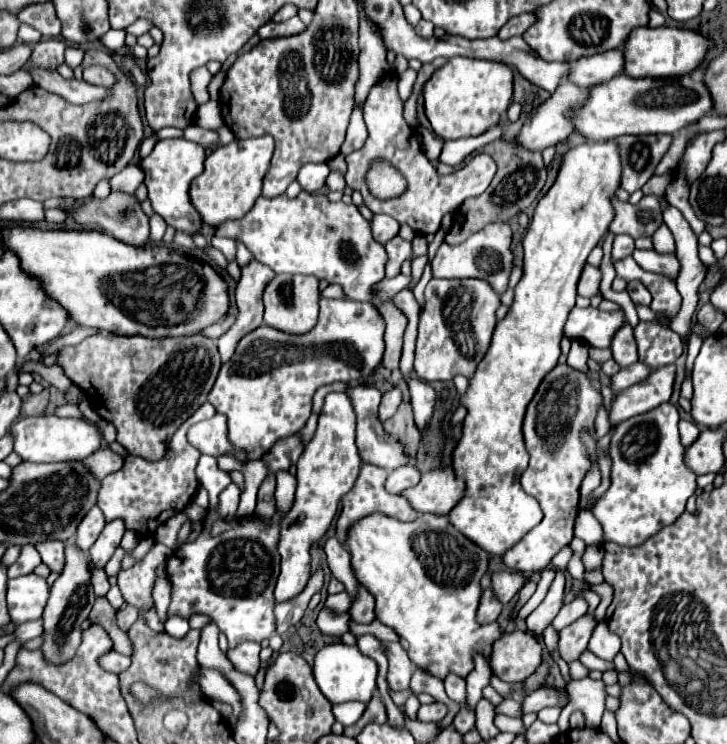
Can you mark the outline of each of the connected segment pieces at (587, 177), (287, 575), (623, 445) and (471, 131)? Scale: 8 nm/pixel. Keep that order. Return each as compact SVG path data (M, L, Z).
M584 142L580 146L570 148L560 164L556 182L552 188L540 198L534 216L530 220L528 232L524 236L524 276L516 286L514 304L504 320L498 322L496 334L492 336L492 346L480 366L476 368L474 378L470 378L470 388L462 396L462 406L468 408L464 418L462 438L452 454L452 468L456 476L466 480L466 496L450 510L450 522L468 538L472 538L480 548L490 554L502 556L510 550L524 534L528 534L542 518L542 510L538 502L524 494L520 488L520 476L528 466L528 452L522 440L522 420L536 386L540 386L542 378L558 364L560 358L560 340L564 336L564 322L574 308L576 302L576 284L586 264L592 248L604 238L608 226L614 218L612 198L616 198L616 190L620 186L620 154L616 150L616 142Z
M330 392L324 398L324 408L318 420L318 430L312 438L312 442L304 448L302 456L298 458L298 488L296 488L296 500L290 512L282 520L280 528L280 544L278 552L282 556L282 570L278 576L278 584L274 590L276 604L296 598L308 578L310 578L310 544L318 542L324 532L328 530L340 498L354 486L354 480L360 470L360 456L354 444L354 432L356 432L356 414L352 408L352 402L346 392Z
M670 402L656 406L648 414L644 412L634 418L628 418L614 428L610 440L610 488L592 506L594 518L602 524L602 544L614 542L620 546L640 546L664 526L676 522L676 518L684 512L686 500L696 490L696 474L686 466L684 454L686 448L682 446L678 434L678 410Z
M460 56L450 58L450 62L438 68L432 74L432 78L424 84L424 108L432 124L432 130L444 140L458 140L458 138L484 134L490 126L496 126L504 118L512 102L512 80L514 80L514 74L508 64L490 62L490 60L472 60L472 58L460 58Z

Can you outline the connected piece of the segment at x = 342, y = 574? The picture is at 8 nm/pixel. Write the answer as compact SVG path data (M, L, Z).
M328 538L324 542L324 554L326 554L326 562L330 572L344 582L346 590L352 594L352 598L356 598L356 578L352 578L352 570L350 570L350 554L344 546L340 546L340 542L336 542L336 538Z

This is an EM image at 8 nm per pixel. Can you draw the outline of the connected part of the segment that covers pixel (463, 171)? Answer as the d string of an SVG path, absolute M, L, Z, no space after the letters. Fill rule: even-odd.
M392 72L392 74L386 74L370 90L368 102L364 104L364 122L368 128L368 138L360 150L346 156L346 162L348 162L346 184L364 196L366 206L374 214L388 214L394 220L398 220L400 224L408 224L416 234L422 234L422 236L436 234L444 214L454 212L456 208L460 208L460 204L466 198L478 196L484 188L488 188L488 184L492 182L492 178L496 174L496 162L490 156L480 154L464 168L460 168L448 176L440 176L436 172L436 168L430 164L430 160L424 156L424 152L420 150L416 131L406 124L406 120L402 116L402 100L398 96L396 84L398 84L398 78ZM374 158L388 158L406 176L406 180L408 180L406 194L402 194L400 198L392 198L392 200L378 200L370 194L370 190L364 182L364 174Z

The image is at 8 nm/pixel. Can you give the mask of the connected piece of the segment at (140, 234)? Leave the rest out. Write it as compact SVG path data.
M112 192L106 200L88 200L86 204L78 206L78 212L74 214L76 222L82 224L82 226L90 226L94 224L94 228L98 230L104 230L106 234L118 238L120 242L124 244L130 244L130 246L148 246L150 244L150 228L148 228L148 216L142 212L140 208L140 202L136 196L130 196L130 194L116 194Z

